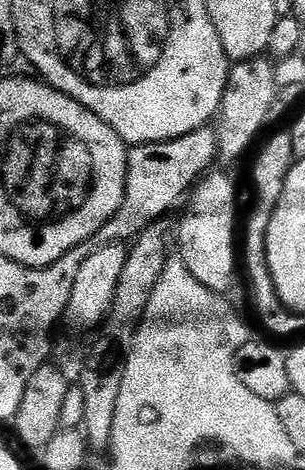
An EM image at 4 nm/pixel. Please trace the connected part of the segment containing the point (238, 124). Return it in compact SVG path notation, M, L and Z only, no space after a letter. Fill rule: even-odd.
M266 57L243 59L231 66L226 92L216 116L218 154L223 160L240 158L249 149L250 142L261 133L262 126L274 107L274 98L280 94L274 69L275 64L269 63Z

